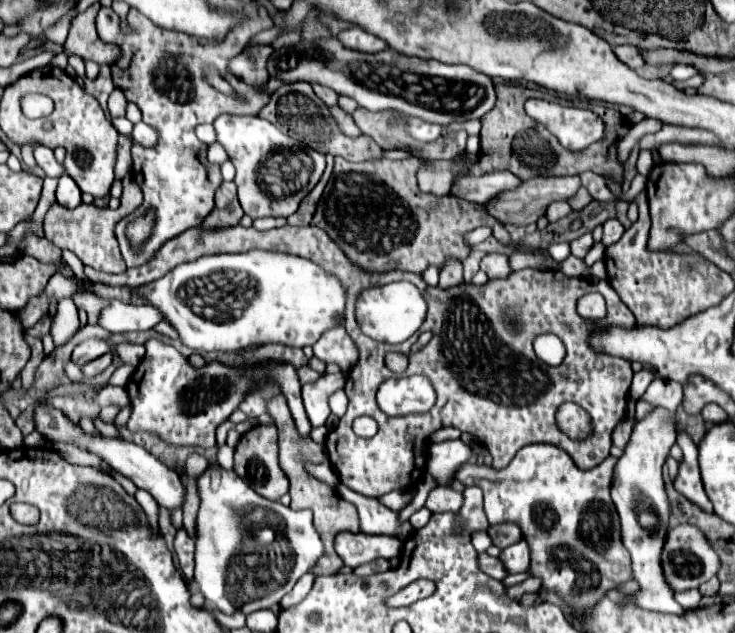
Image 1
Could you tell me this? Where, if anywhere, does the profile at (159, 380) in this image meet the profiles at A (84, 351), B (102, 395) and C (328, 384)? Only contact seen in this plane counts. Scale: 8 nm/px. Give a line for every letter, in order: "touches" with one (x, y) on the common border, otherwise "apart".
A: apart
B: touches (127, 395)
C: touches (304, 407)

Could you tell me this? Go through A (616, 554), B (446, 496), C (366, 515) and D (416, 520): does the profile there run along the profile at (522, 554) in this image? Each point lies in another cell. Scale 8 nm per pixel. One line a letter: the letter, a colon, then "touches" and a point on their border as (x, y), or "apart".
A: touches (530, 552)
B: apart
C: apart
D: apart

